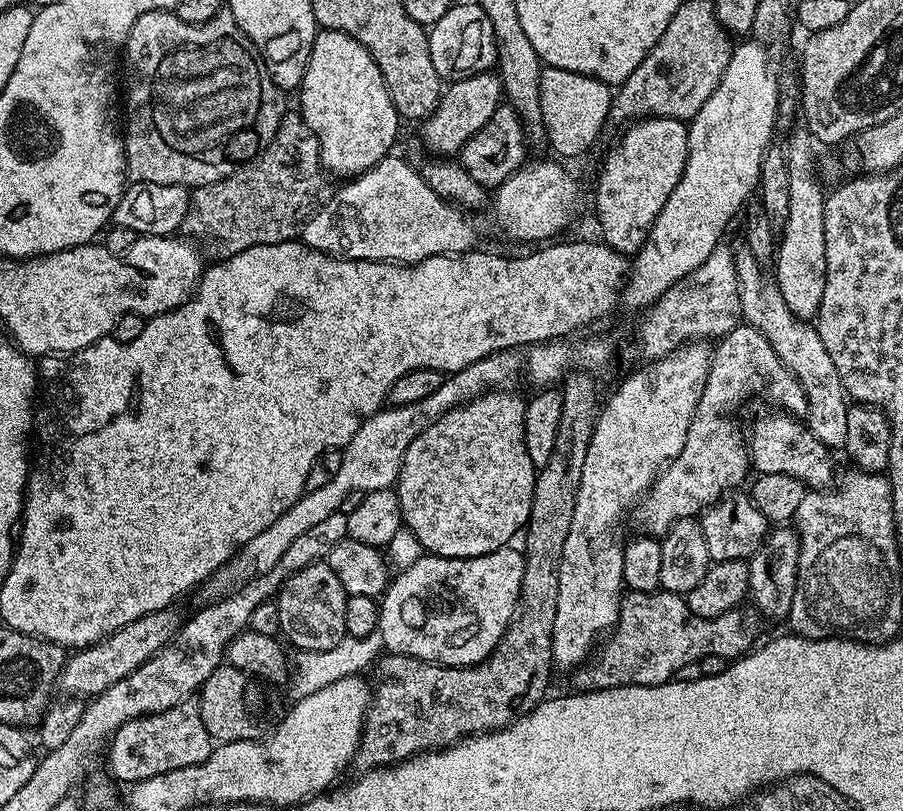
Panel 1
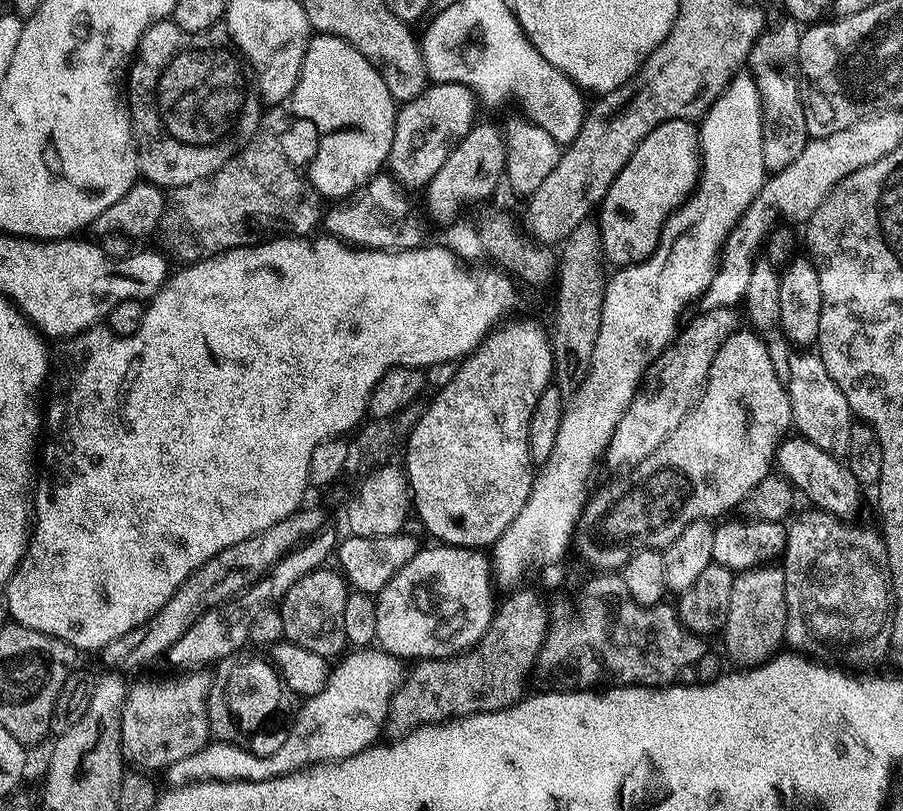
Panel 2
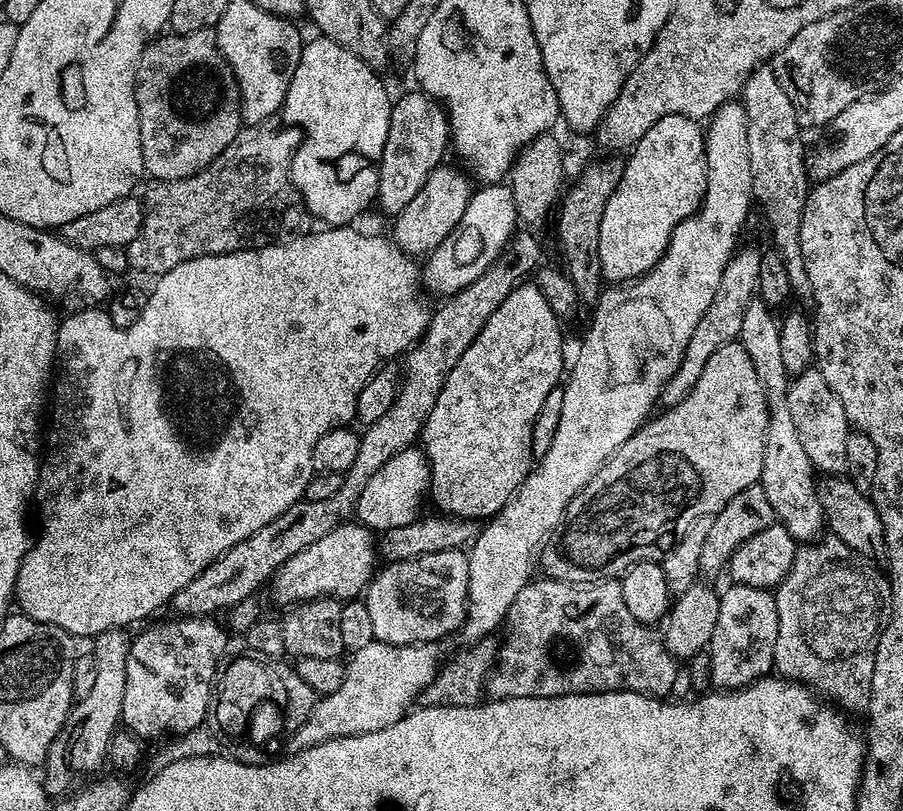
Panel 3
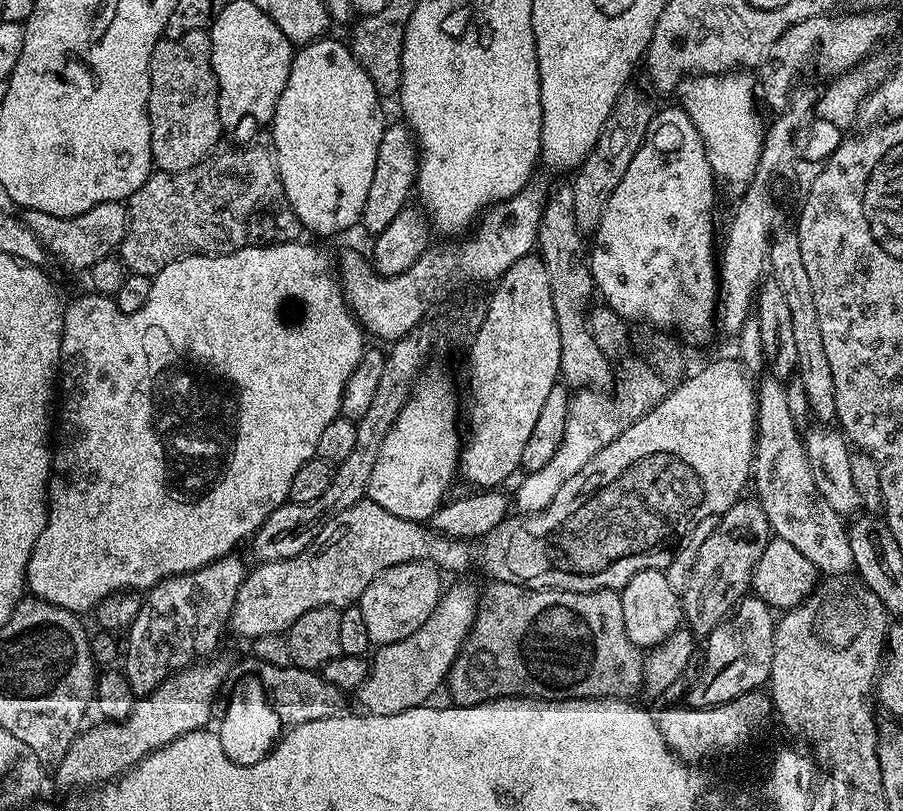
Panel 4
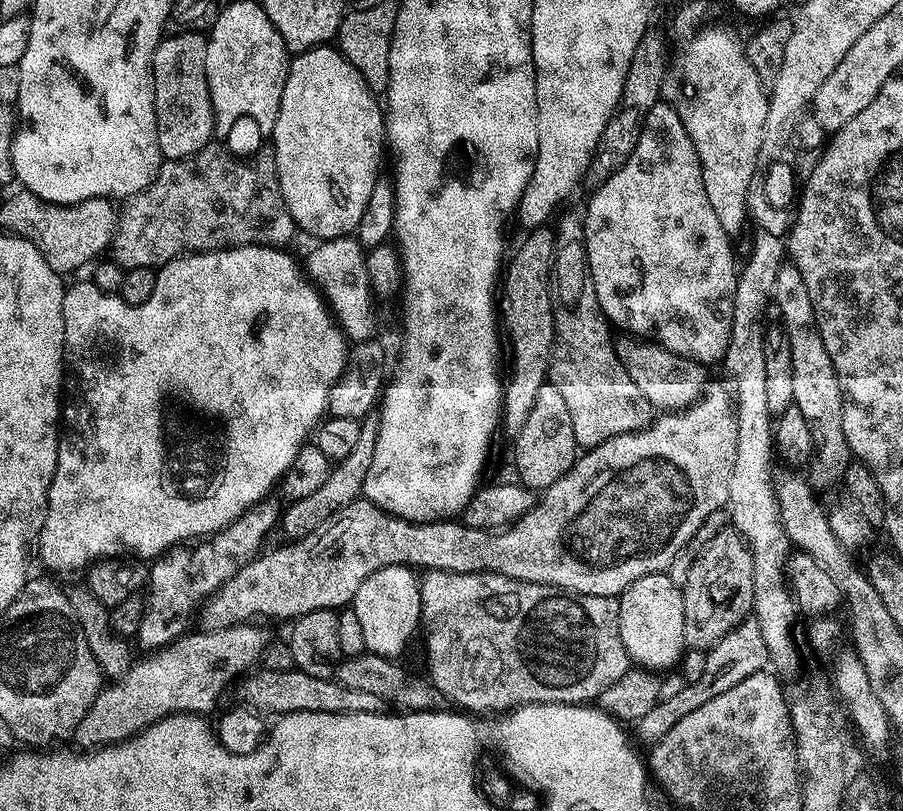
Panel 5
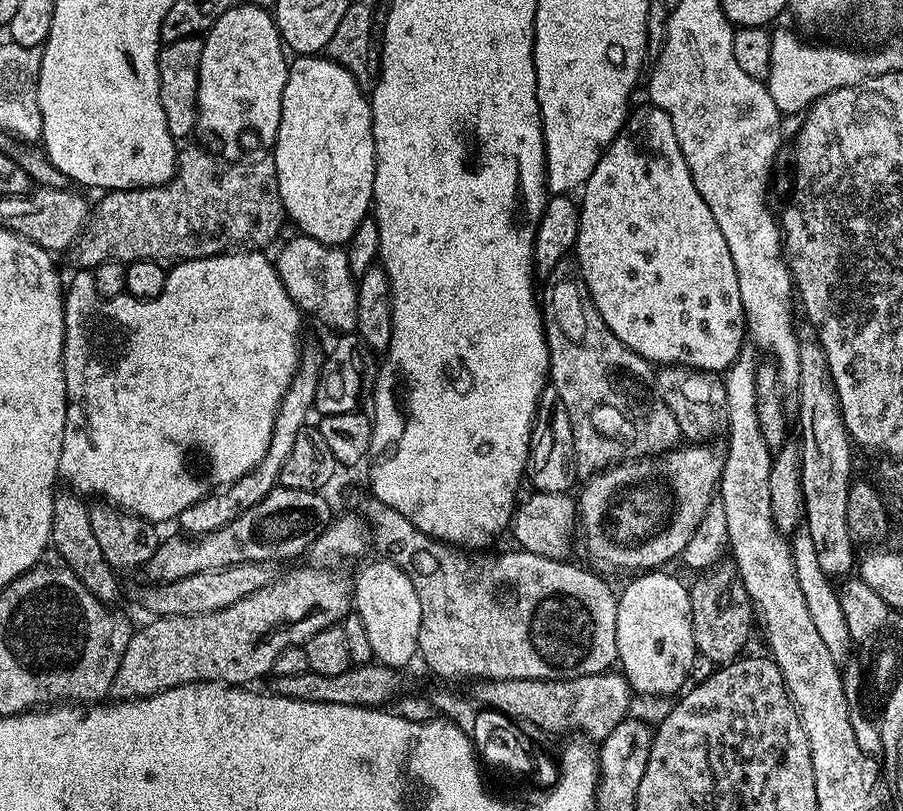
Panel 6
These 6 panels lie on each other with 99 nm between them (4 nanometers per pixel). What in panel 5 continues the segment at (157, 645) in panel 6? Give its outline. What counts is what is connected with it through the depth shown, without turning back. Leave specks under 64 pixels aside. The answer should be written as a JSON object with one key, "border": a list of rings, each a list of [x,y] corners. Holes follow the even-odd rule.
{"border":[[[249,622],[217,632],[189,631],[169,641],[164,648],[145,655],[148,656],[145,660],[137,659],[121,676],[101,688],[98,698],[94,698],[86,718],[82,718],[74,733],[75,740],[80,742],[79,747],[90,750],[95,746],[115,744],[163,716],[178,712],[208,714],[228,684],[235,685],[245,673],[261,663],[270,640],[267,630],[258,625]]]}

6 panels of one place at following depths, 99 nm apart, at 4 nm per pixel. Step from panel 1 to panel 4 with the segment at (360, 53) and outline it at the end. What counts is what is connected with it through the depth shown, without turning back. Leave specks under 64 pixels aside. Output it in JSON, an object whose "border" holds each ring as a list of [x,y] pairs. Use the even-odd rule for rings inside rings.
{"border":[[[321,38],[314,40],[310,44],[305,44],[292,57],[290,66],[290,78],[286,78],[286,90],[282,90],[282,98],[278,98],[276,112],[270,121],[272,128],[272,144],[274,149],[274,159],[276,161],[276,171],[280,174],[280,181],[284,187],[284,197],[290,202],[294,214],[298,214],[301,225],[312,232],[317,232],[320,236],[332,236],[335,232],[344,232],[347,228],[352,228],[361,223],[366,206],[366,194],[370,194],[370,181],[374,178],[374,162],[378,162],[378,142],[382,142],[382,134],[386,127],[384,112],[380,109],[382,97],[376,92],[374,82],[370,74],[354,58],[351,47],[340,40],[328,40]]]}

